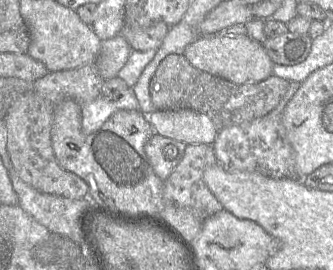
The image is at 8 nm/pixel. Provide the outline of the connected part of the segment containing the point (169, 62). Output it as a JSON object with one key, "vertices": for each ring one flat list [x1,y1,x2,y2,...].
{"vertices":[[169,54,159,64,150,83,156,110,191,109,207,115,217,131,261,118,277,107,290,81,271,75,258,83,235,84,194,67,181,54]]}

